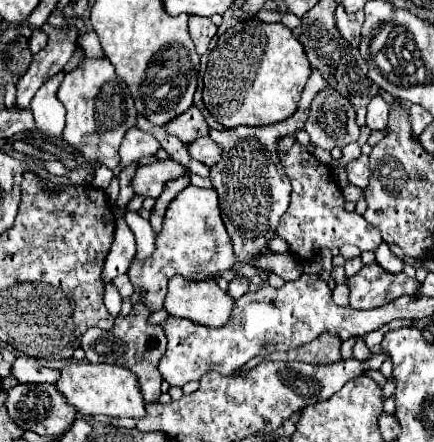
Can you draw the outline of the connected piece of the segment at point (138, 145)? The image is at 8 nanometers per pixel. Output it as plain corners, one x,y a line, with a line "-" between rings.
131,129
127,131
127,137
123,139
123,145
119,149
121,155
121,167
127,167
129,163
139,163
145,157
151,157
161,145
151,133
145,133
141,129

